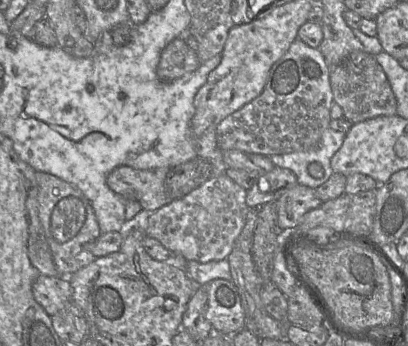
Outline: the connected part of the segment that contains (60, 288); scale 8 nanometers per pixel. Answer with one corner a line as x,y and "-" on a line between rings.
40,276
33,284
33,296
53,316
72,300
72,287
67,277

